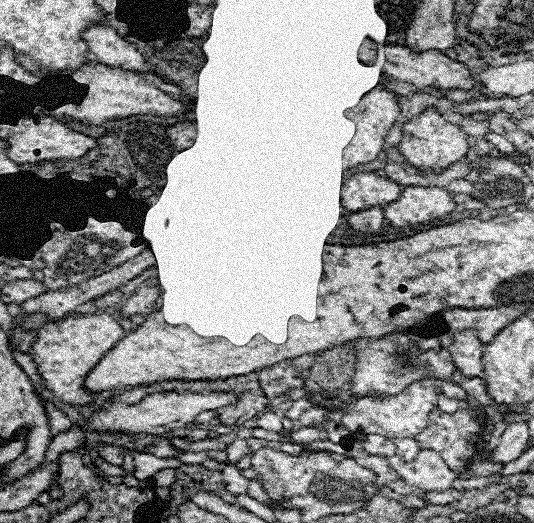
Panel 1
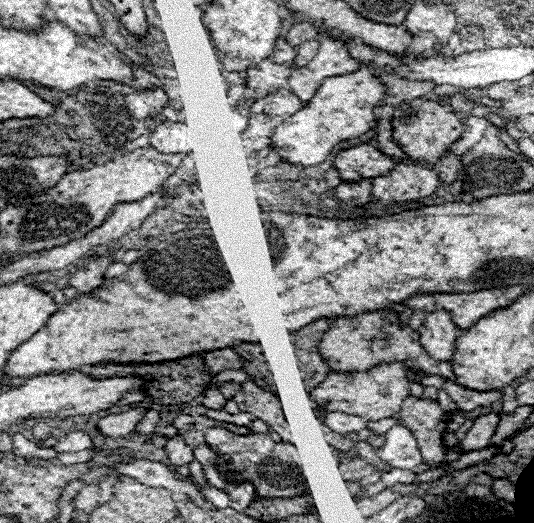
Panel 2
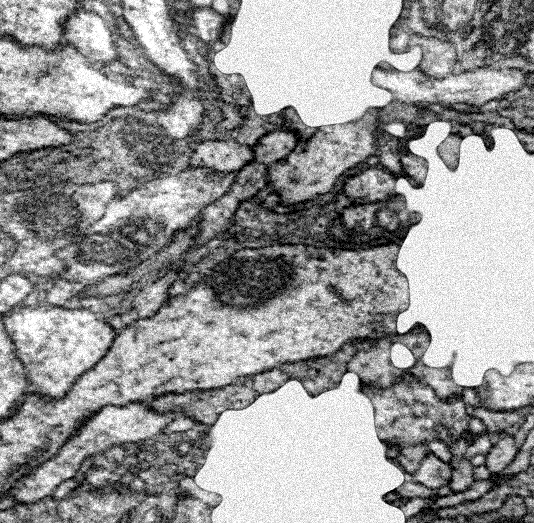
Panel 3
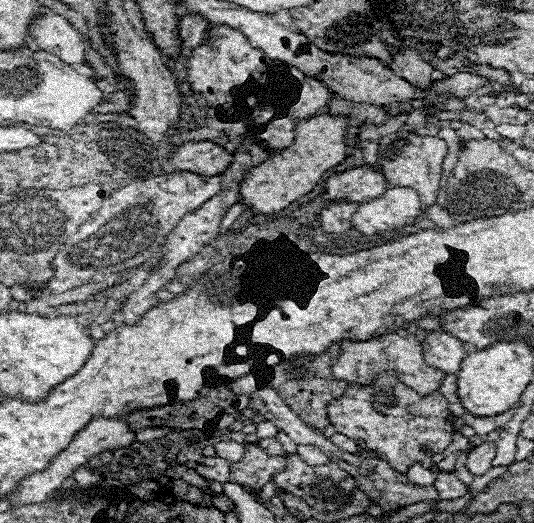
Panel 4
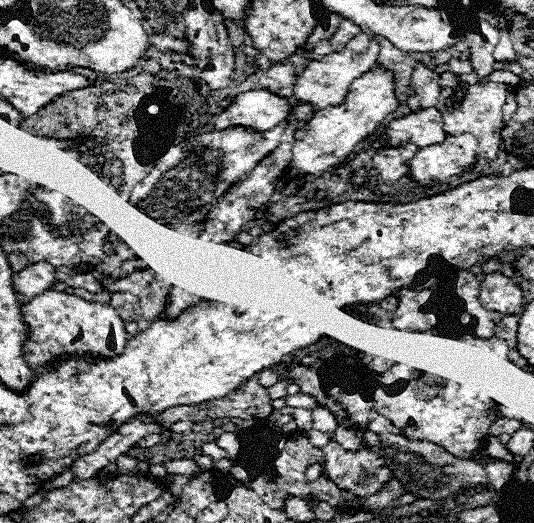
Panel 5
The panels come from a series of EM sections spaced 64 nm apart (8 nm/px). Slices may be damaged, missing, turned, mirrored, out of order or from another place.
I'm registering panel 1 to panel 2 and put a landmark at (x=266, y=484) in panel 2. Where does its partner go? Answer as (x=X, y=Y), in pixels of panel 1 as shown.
(x=323, y=502)

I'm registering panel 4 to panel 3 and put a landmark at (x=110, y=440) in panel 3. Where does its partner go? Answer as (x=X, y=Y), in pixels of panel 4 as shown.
(x=95, y=447)

